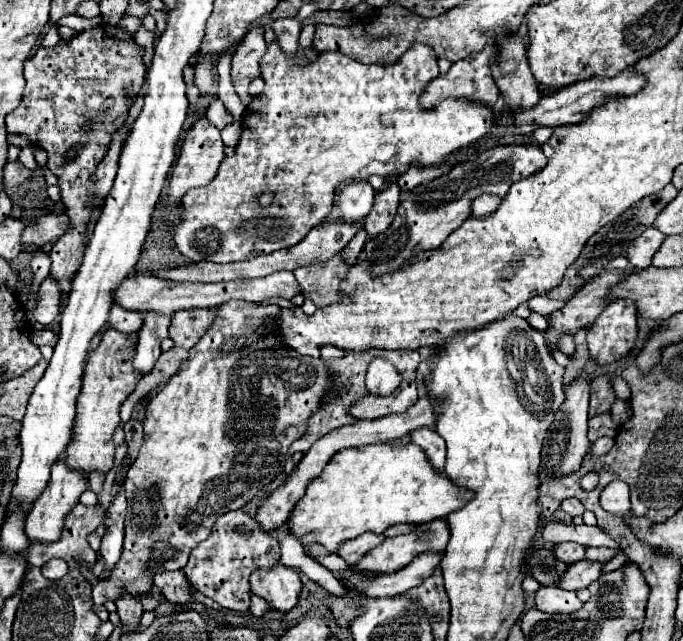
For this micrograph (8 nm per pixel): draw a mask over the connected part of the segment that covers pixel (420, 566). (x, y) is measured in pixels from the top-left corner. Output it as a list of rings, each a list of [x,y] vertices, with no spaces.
[[[426,550],[420,556],[416,556],[406,568],[394,572],[394,574],[378,574],[378,576],[364,576],[360,572],[344,570],[340,572],[340,580],[360,592],[364,592],[370,598],[382,598],[382,596],[398,596],[408,592],[410,588],[420,586],[436,566],[440,564],[442,554],[436,550]]]

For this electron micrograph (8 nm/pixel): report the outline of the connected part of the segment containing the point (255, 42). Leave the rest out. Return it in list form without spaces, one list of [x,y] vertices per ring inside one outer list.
[[[252,28],[232,56],[232,84],[246,106],[252,100],[252,96],[248,94],[248,84],[260,76],[258,62],[264,56],[264,52],[266,52],[264,30]]]

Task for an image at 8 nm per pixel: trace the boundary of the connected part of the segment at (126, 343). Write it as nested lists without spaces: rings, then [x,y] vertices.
[[[106,328],[102,334],[102,342],[88,356],[82,390],[76,398],[76,418],[74,418],[74,434],[72,444],[66,450],[66,466],[72,470],[80,470],[86,476],[92,472],[108,474],[114,466],[116,446],[112,442],[114,430],[120,424],[120,406],[134,392],[142,374],[134,370],[132,360],[136,354],[136,342],[128,334],[122,334],[114,328]]]

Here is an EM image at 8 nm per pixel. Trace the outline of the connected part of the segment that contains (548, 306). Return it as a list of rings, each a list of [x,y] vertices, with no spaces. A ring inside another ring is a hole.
[[[546,296],[532,298],[532,300],[528,302],[528,308],[530,308],[532,312],[538,312],[538,314],[542,314],[542,316],[550,316],[552,312],[556,312],[556,310],[558,310],[558,308],[562,308],[562,306],[564,306],[564,302],[550,300],[550,298],[546,298]]]

